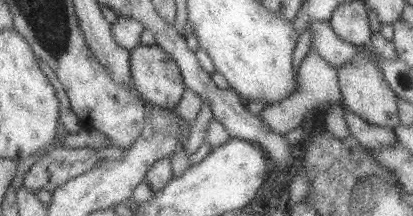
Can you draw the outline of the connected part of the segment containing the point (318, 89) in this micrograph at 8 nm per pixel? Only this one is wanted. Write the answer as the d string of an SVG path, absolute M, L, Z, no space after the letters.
M309 50L308 54L302 58L302 61L297 67L296 83L298 83L296 84L296 91L288 94L288 96L284 96L284 99L276 103L266 105L259 111L258 116L260 116L260 120L264 122L264 126L268 130L272 130L272 132L280 135L292 131L294 128L301 126L304 116L311 109L320 105L322 101L342 107L343 112L350 112L350 109L344 105L342 95L340 95L338 89L336 68L330 67L330 64L320 58L320 55L316 54L316 50Z

